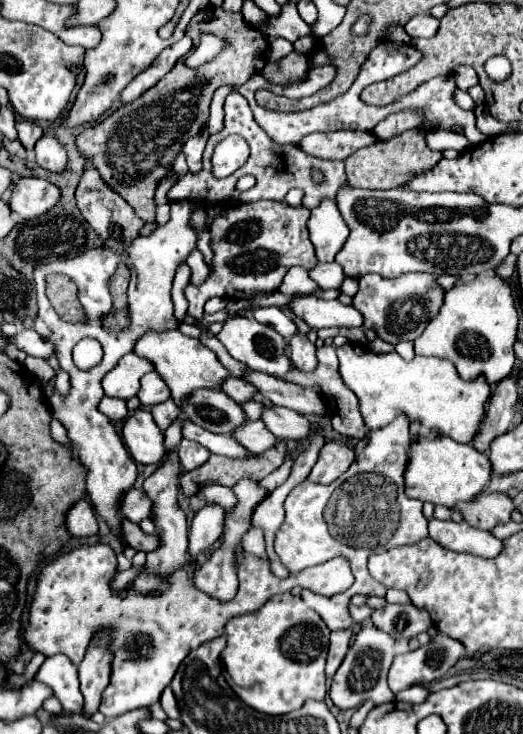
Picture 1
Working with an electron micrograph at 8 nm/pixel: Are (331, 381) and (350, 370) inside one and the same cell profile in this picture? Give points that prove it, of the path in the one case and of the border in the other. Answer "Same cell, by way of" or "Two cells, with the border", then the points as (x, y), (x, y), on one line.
Two cells, with the border (336, 347), (341, 378), (347, 385), (347, 388), (352, 390), (355, 396), (357, 396), (359, 410), (368, 431)

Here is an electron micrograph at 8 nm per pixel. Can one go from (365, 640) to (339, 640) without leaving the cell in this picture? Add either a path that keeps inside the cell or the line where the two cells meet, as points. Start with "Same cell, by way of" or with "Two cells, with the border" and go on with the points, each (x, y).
Two cells, with the border (331, 679), (335, 675), (335, 672), (339, 669), (339, 666), (343, 663), (343, 660), (347, 655), (348, 649), (350, 648), (350, 643), (352, 639)

